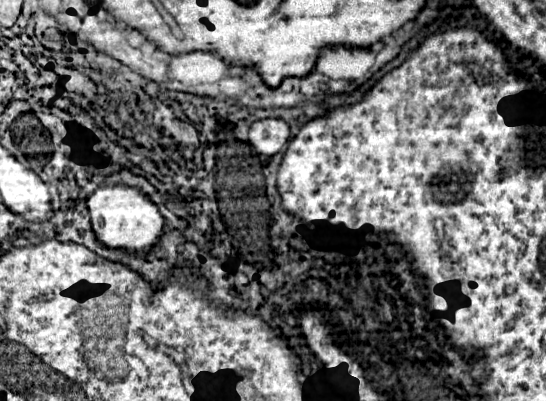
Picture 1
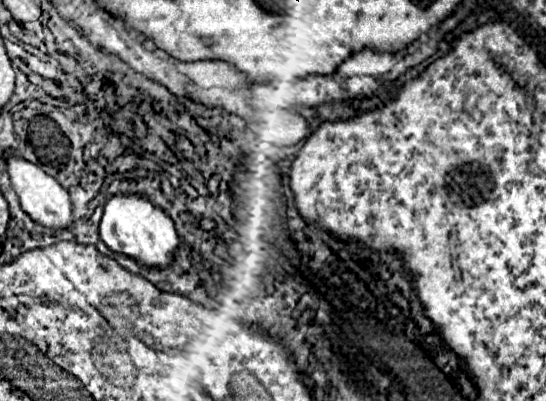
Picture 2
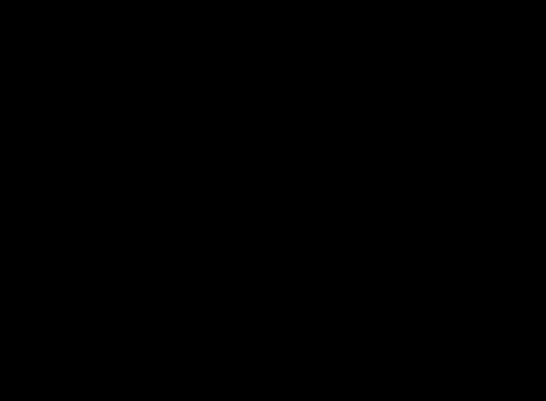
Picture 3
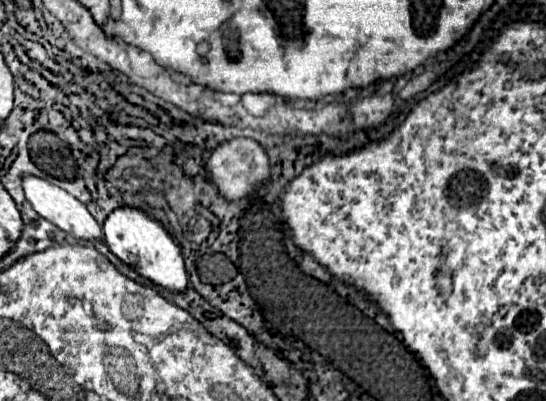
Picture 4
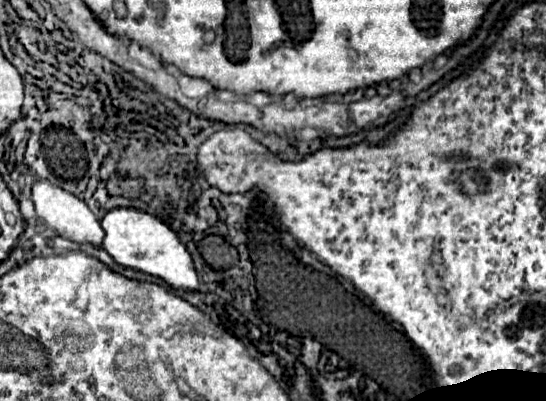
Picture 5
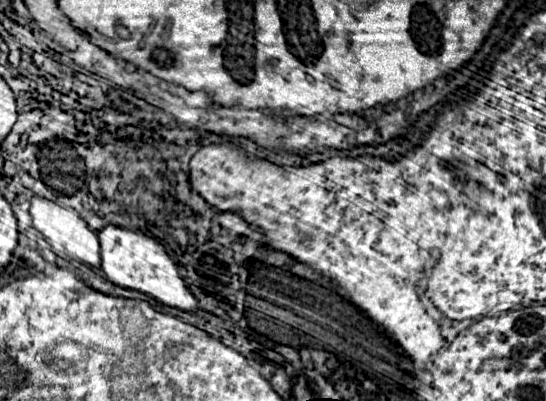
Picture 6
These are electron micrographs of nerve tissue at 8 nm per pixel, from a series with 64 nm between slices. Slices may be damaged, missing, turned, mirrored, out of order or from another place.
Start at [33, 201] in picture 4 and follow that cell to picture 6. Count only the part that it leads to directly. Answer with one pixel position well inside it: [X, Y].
[68, 234]

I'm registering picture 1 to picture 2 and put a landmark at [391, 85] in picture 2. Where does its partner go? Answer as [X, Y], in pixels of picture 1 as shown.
[370, 89]

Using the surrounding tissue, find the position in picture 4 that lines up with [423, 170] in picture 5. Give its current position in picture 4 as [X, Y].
[420, 181]

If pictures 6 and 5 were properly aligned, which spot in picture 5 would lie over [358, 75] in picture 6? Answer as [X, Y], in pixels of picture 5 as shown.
[355, 63]

